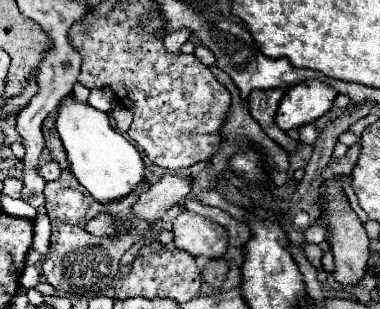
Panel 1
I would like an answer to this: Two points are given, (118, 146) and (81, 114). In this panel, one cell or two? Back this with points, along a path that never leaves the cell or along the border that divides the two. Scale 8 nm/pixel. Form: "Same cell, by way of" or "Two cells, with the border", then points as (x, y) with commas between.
Same cell, by way of (97, 135)

